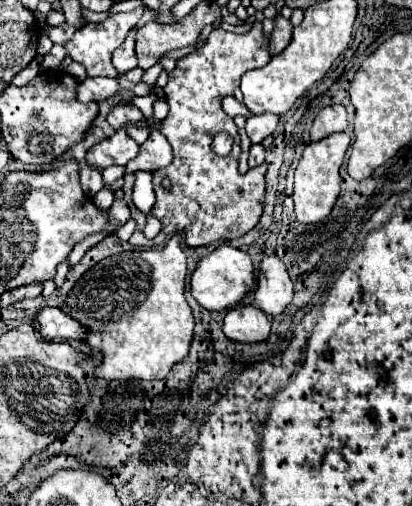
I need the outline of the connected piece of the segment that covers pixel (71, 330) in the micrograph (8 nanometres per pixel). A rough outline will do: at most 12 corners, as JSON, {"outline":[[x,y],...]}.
{"outline":[[41,308],[35,320],[45,340],[85,340],[87,328],[61,308]]}

